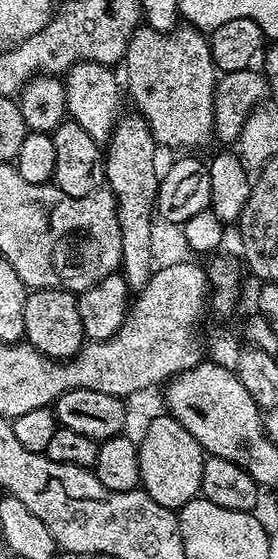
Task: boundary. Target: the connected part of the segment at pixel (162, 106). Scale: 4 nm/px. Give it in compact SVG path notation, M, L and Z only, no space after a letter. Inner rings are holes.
M142 25L137 28L137 32L132 35L132 40L128 46L128 54L126 56L126 64L128 63L128 83L126 79L126 91L132 94L132 99L136 102L135 110L143 115L144 119L150 125L153 137L156 138L157 144L161 148L164 147L204 147L208 142L213 142L216 134L216 122L214 121L214 113L212 112L212 102L216 96L216 85L218 82L218 70L215 61L211 55L211 45L209 36L205 32L197 31L191 25L180 25L172 34L164 34L156 32L154 28Z

